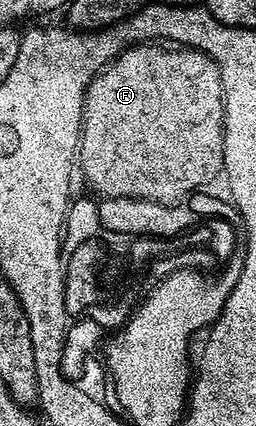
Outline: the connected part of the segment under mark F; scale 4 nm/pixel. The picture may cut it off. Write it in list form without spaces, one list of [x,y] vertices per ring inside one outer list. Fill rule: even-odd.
[[[156,42],[134,44],[125,52],[121,52],[104,71],[99,72],[89,82],[88,91],[84,94],[84,121],[80,127],[78,168],[79,171],[80,168],[84,171],[89,189],[93,193],[101,191],[117,195],[128,193],[131,196],[157,197],[159,203],[169,201],[177,205],[195,192],[192,176],[196,176],[196,172],[200,172],[200,180],[204,180],[204,176],[212,176],[212,172],[220,176],[216,168],[222,172],[224,170],[224,87],[220,81],[220,68],[215,60],[211,60],[205,52],[198,52],[194,48],[161,46]],[[192,152],[212,152],[212,156],[216,156],[216,164],[204,164],[204,160],[200,160],[200,164],[192,164]]]

